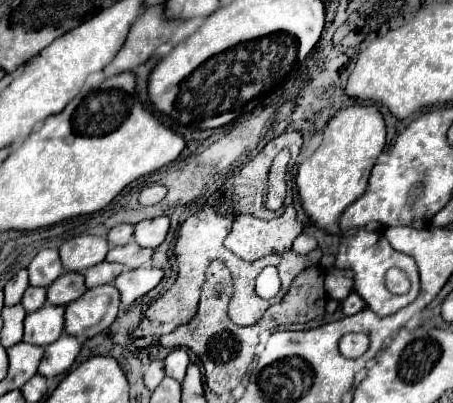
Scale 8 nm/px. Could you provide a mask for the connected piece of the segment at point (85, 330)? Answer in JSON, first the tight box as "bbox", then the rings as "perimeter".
{"bbox":[65,285,119,339],"perimeter":[[[113,285],[89,289],[81,299],[65,307],[65,331],[83,339],[93,337],[115,321],[119,305],[119,291]]]}

